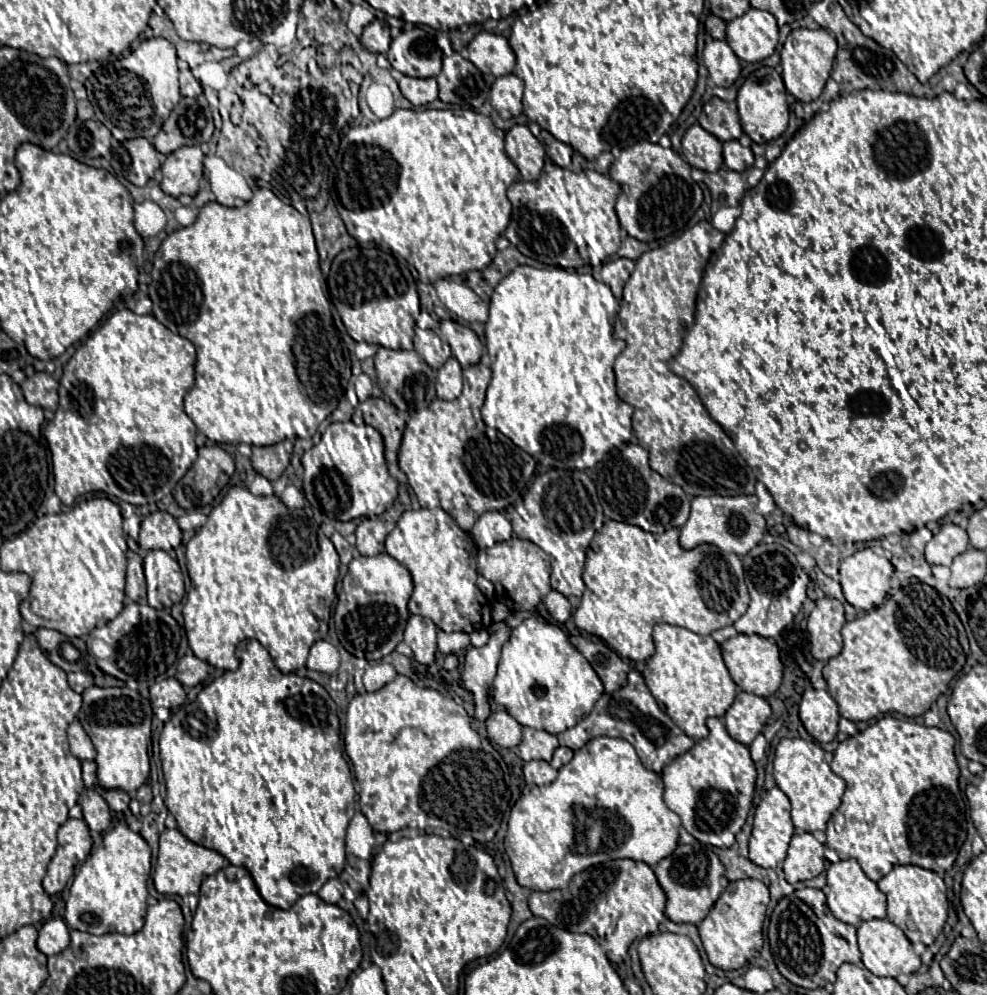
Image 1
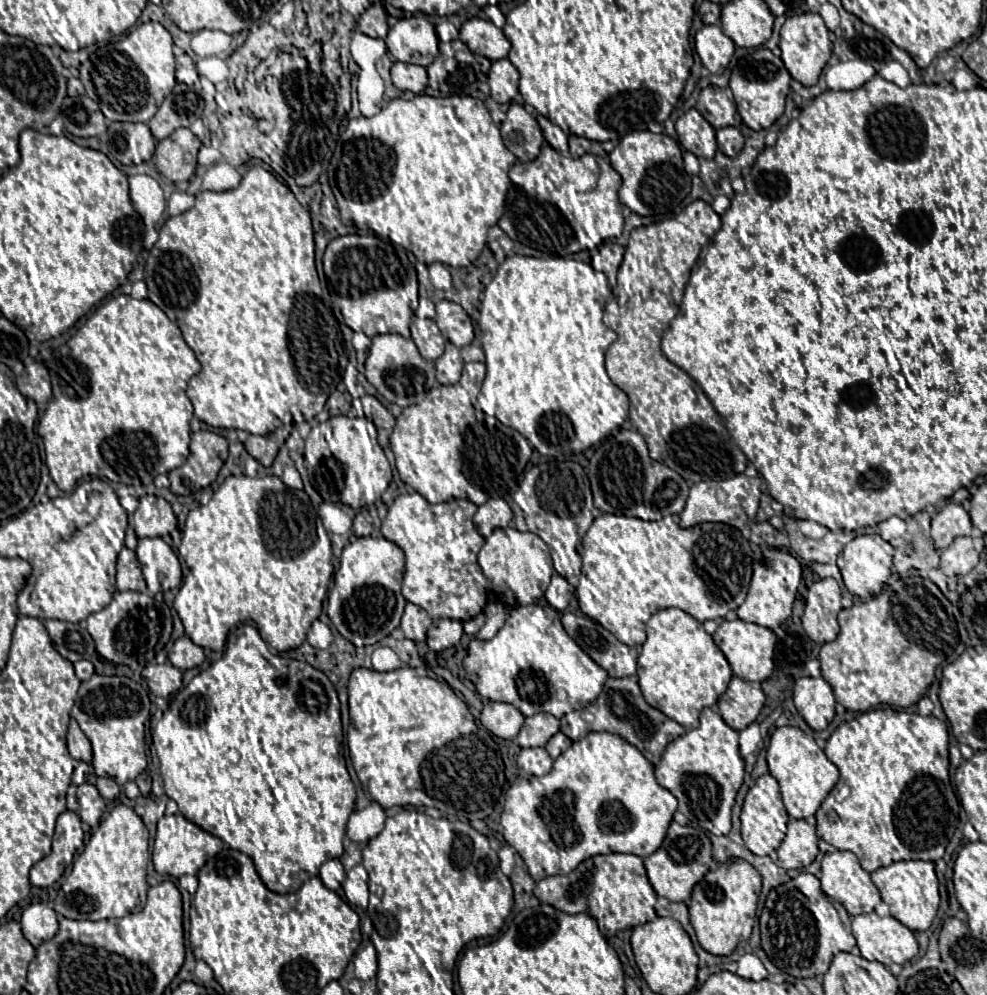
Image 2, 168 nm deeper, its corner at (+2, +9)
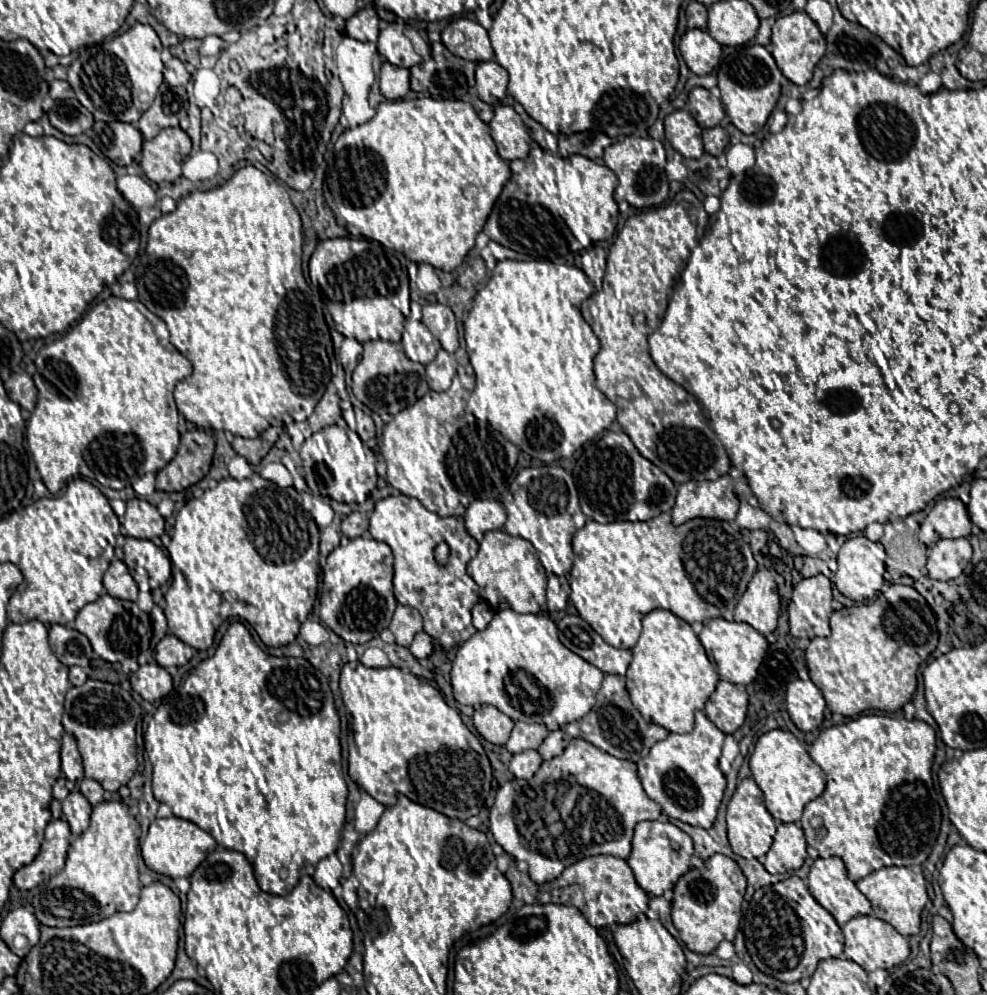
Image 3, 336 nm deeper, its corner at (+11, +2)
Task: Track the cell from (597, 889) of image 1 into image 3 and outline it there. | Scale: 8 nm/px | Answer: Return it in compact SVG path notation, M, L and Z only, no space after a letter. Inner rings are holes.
M596 855L596 857L584 857L576 861L574 865L566 867L560 873L560 877L544 883L538 889L538 899L540 903L574 905L590 921L590 925L598 929L606 925L630 923L638 917L640 911L648 909L648 895L636 883L630 865L624 859L612 855Z

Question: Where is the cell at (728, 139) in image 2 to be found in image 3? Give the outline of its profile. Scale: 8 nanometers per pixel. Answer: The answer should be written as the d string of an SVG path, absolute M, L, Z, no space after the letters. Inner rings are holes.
M710 127L702 131L702 139L704 139L704 151L718 157L726 151L726 147L730 145L728 133L722 127Z

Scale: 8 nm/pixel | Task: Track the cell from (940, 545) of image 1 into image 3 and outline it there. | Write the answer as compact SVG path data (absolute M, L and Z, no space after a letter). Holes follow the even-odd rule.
M940 499L928 513L920 529L920 541L932 547L938 539L956 539L970 535L968 509L960 499Z

